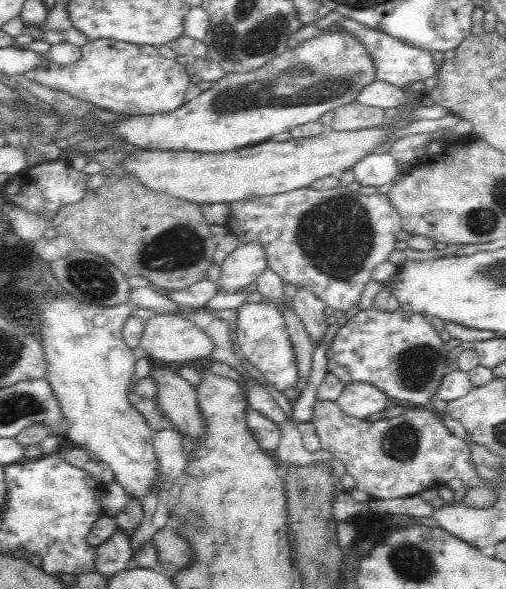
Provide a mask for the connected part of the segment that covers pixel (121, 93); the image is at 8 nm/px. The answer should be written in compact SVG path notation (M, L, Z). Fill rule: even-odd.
M95 39L88 41L82 48L81 57L67 67L57 65L52 61L45 61L39 67L31 69L28 79L67 92L71 97L89 102L101 109L113 112L119 116L161 115L175 111L183 105L183 99L191 77L185 72L185 67L175 59L168 59L157 53L157 47L151 45L137 46L131 43L115 42L109 39Z

